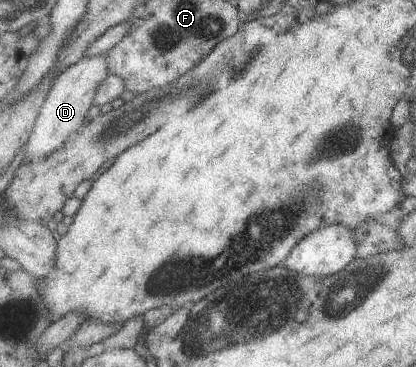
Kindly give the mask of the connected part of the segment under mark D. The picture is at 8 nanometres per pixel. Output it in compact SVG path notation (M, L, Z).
M107 53L84 57L79 63L69 66L55 81L51 93L41 115L37 119L35 131L26 143L24 159L39 159L39 157L51 157L52 154L61 147L73 133L80 131L83 125L89 120L87 113L95 105L95 97L99 91L99 85L111 75L109 63L107 63Z

